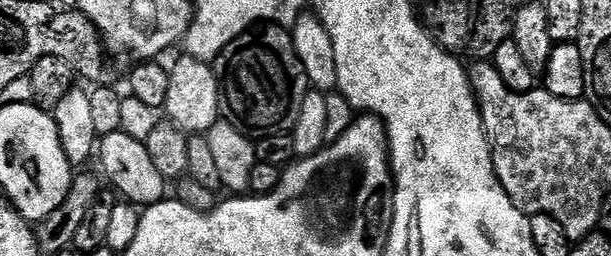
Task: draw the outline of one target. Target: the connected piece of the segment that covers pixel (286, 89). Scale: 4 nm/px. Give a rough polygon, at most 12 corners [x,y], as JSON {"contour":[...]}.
{"contour":[[242,32],[213,62],[221,112],[252,138],[295,131],[309,91],[292,33]]}

